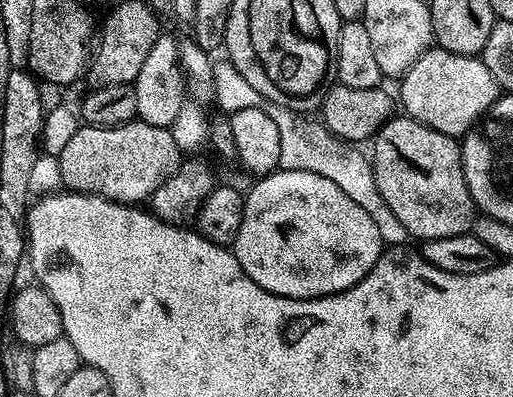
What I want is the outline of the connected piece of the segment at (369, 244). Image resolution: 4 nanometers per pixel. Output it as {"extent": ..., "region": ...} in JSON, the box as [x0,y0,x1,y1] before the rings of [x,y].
{"extent":[231,170,385,299],"region":[[[275,170],[267,176],[262,176],[255,181],[255,185],[246,192],[243,202],[242,223],[238,230],[237,237],[231,244],[231,250],[237,257],[238,264],[241,265],[247,276],[252,277],[257,285],[261,285],[267,292],[277,296],[285,296],[287,299],[318,299],[329,295],[336,295],[347,288],[360,283],[379,261],[385,250],[385,244],[379,230],[368,213],[363,210],[358,203],[354,203],[343,190],[333,181],[311,173],[309,171]]]}

